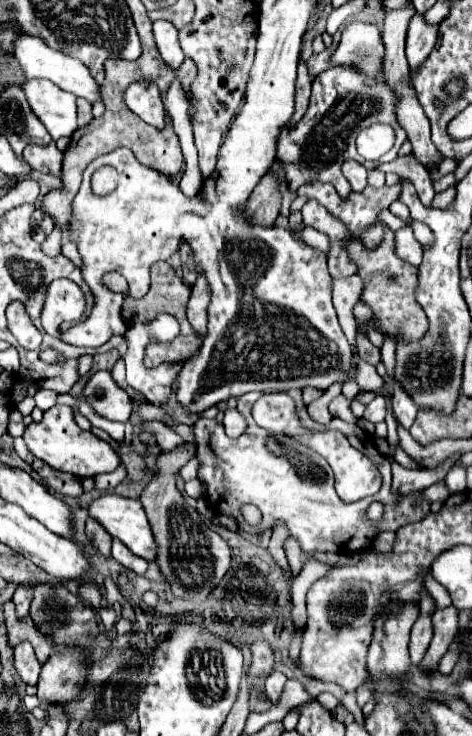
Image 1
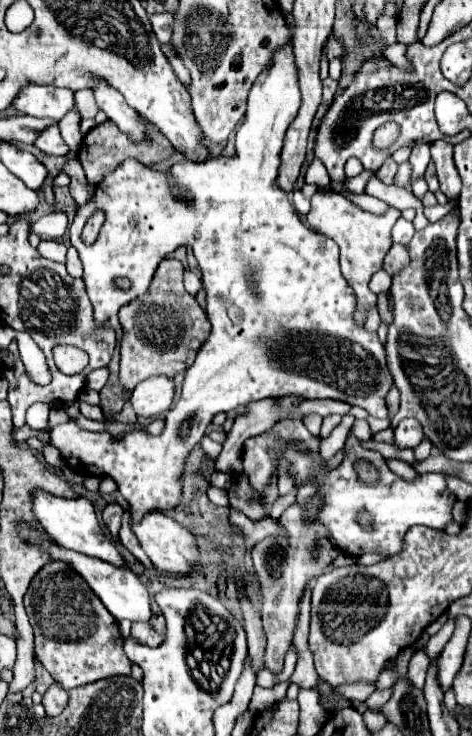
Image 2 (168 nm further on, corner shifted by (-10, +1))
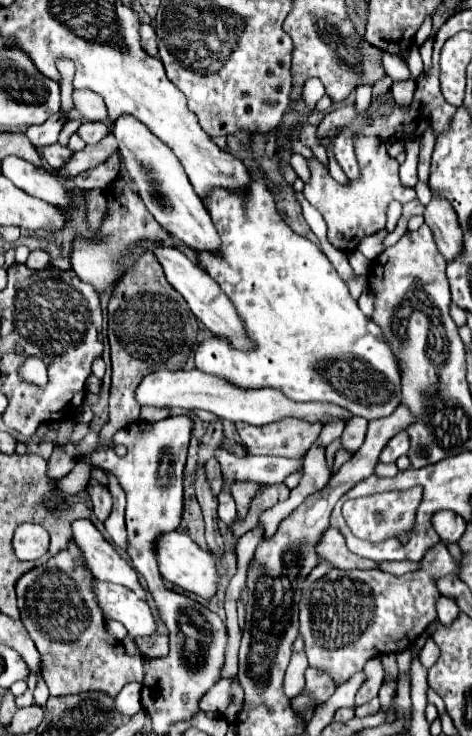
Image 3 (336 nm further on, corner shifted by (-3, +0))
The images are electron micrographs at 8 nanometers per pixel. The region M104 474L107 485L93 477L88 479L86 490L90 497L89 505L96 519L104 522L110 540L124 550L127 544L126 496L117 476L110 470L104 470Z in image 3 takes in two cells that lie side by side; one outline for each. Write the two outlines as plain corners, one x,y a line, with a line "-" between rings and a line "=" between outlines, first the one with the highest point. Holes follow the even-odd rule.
104,470
104,474
107,477
107,487
112,496
111,514
106,517
104,528
110,540
112,540
116,546
119,546
120,549
124,550
127,544
125,524
126,496
117,476
110,472
110,470
=
91,477
88,479
86,490
89,493
92,513
98,521
105,522
112,509
112,496
107,485

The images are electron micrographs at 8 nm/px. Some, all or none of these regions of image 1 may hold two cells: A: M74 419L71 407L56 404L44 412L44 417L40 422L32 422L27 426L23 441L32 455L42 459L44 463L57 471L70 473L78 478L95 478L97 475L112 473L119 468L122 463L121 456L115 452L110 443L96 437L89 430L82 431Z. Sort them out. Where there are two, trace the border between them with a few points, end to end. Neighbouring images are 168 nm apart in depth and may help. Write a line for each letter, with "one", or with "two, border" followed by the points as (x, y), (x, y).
A: one

